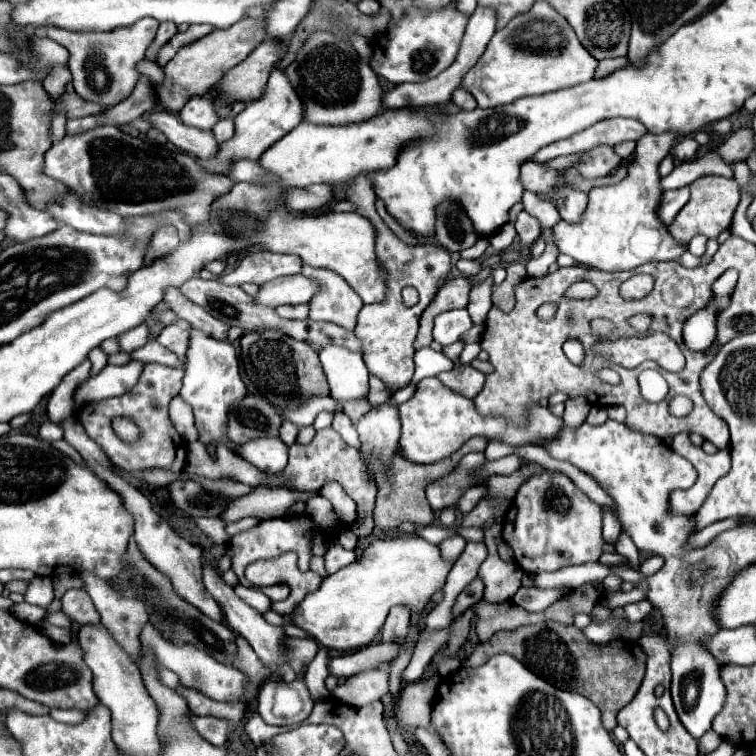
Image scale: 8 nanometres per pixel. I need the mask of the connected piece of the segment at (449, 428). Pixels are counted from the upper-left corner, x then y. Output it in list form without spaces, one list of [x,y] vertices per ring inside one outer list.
[[[436,377],[422,379],[416,385],[416,393],[406,403],[398,405],[398,415],[402,423],[402,437],[400,437],[402,457],[418,463],[440,461],[450,453],[454,453],[456,449],[460,449],[462,443],[466,443],[474,435],[488,437],[490,441],[504,441],[508,445],[526,445],[556,437],[564,425],[562,417],[552,415],[548,407],[542,405],[534,405],[528,409],[524,425],[510,425],[510,421],[506,419],[488,419],[478,413],[472,401],[446,389]]]

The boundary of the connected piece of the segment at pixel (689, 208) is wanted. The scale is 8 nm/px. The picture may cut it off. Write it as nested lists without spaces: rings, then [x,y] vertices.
[[[706,175],[706,177],[700,177],[696,179],[692,185],[690,185],[690,201],[680,209],[680,213],[674,217],[672,225],[670,225],[670,233],[674,235],[674,239],[682,245],[688,245],[688,241],[702,233],[706,235],[708,239],[716,239],[724,229],[730,227],[732,223],[732,215],[738,207],[738,187],[737,183],[730,179],[724,179],[716,175]]]

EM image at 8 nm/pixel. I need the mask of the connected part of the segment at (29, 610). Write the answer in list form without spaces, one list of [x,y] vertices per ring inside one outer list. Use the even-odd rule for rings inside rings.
[[[18,603],[18,605],[14,605],[12,609],[10,609],[18,619],[22,619],[22,621],[26,621],[26,623],[30,623],[30,625],[36,625],[40,619],[44,619],[44,615],[46,615],[46,609],[42,609],[42,607],[34,607],[34,605],[30,605],[30,603]]]

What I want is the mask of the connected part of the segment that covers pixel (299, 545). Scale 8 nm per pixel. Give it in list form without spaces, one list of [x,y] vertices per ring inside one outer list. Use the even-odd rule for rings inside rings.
[[[302,515],[302,517],[266,519],[266,521],[260,521],[254,527],[250,527],[248,531],[242,531],[242,533],[234,535],[226,545],[226,555],[232,559],[232,571],[238,575],[238,581],[248,587],[250,583],[244,577],[244,569],[250,563],[260,561],[260,559],[274,559],[274,557],[280,557],[282,553],[288,553],[288,551],[294,551],[298,555],[298,569],[308,571],[308,559],[312,555],[310,553],[310,543],[312,543],[314,535],[322,535],[322,531],[306,515]]]

